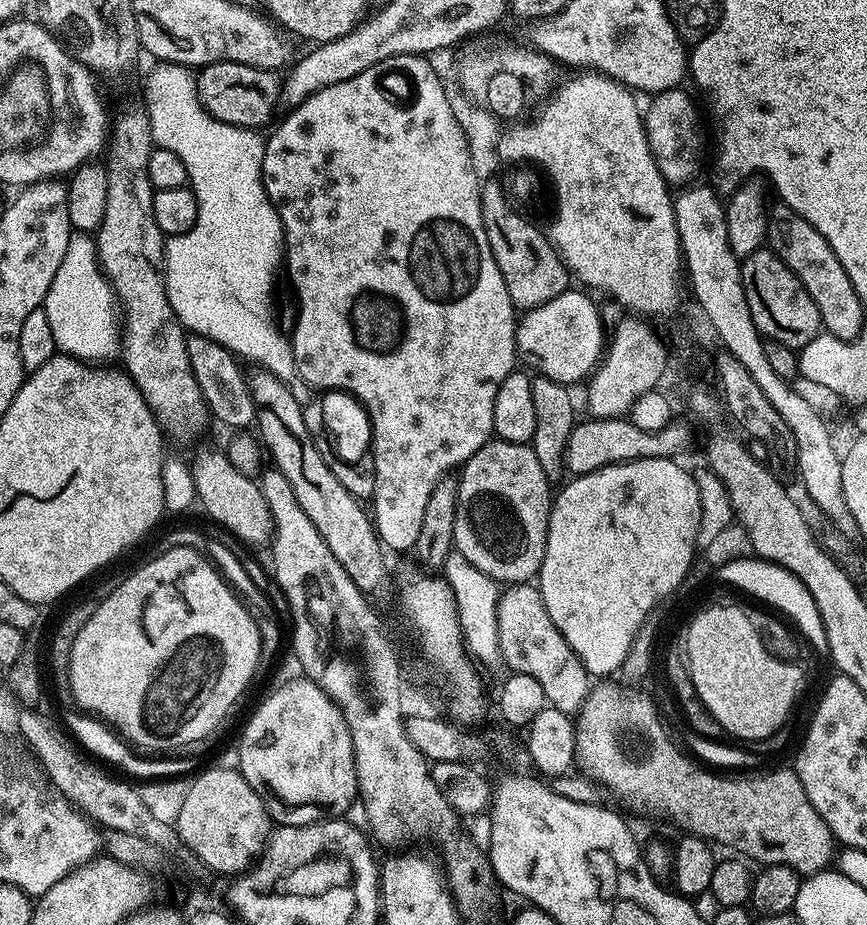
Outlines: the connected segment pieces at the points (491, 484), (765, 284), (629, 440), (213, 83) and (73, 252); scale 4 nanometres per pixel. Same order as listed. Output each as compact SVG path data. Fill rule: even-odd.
M499 438L489 440L466 461L458 476L454 518L455 551L461 552L469 562L474 562L478 570L490 574L490 578L505 585L531 581L540 571L548 541L548 523L554 499L554 488L548 484L551 484L550 478L542 470L542 462L538 462L529 445L506 442Z
M761 250L743 257L740 265L742 286L746 290L746 303L750 305L750 318L754 318L754 326L765 341L773 344L784 344L788 348L801 350L822 331L818 306L814 306L814 298L806 294L806 286L798 282L798 278L771 250Z
M584 418L570 430L570 438L564 450L564 467L572 476L590 474L611 464L625 464L642 458L675 457L676 451L688 440L688 428L679 422L667 424L657 432L643 432L634 426L631 419L597 420Z
M223 60L203 65L195 73L195 77L196 93L204 110L214 119L227 124L237 124L240 128L259 129L259 124L267 122L272 107L281 103L281 81L276 72Z
M73 234L70 238L70 242L66 246L66 255L62 257L62 262L58 266L58 274L54 274L54 282L50 282L50 290L46 294L44 299L43 308L46 310L46 318L50 318L50 330L54 330L54 342L57 349L63 355L72 356L75 360L83 362L98 362L94 360L112 360L121 355L122 352L122 316L118 311L118 297L115 292L112 291L112 284L108 281L108 277L105 276L103 268L100 267L100 256L96 253L96 241L91 235L88 234Z

